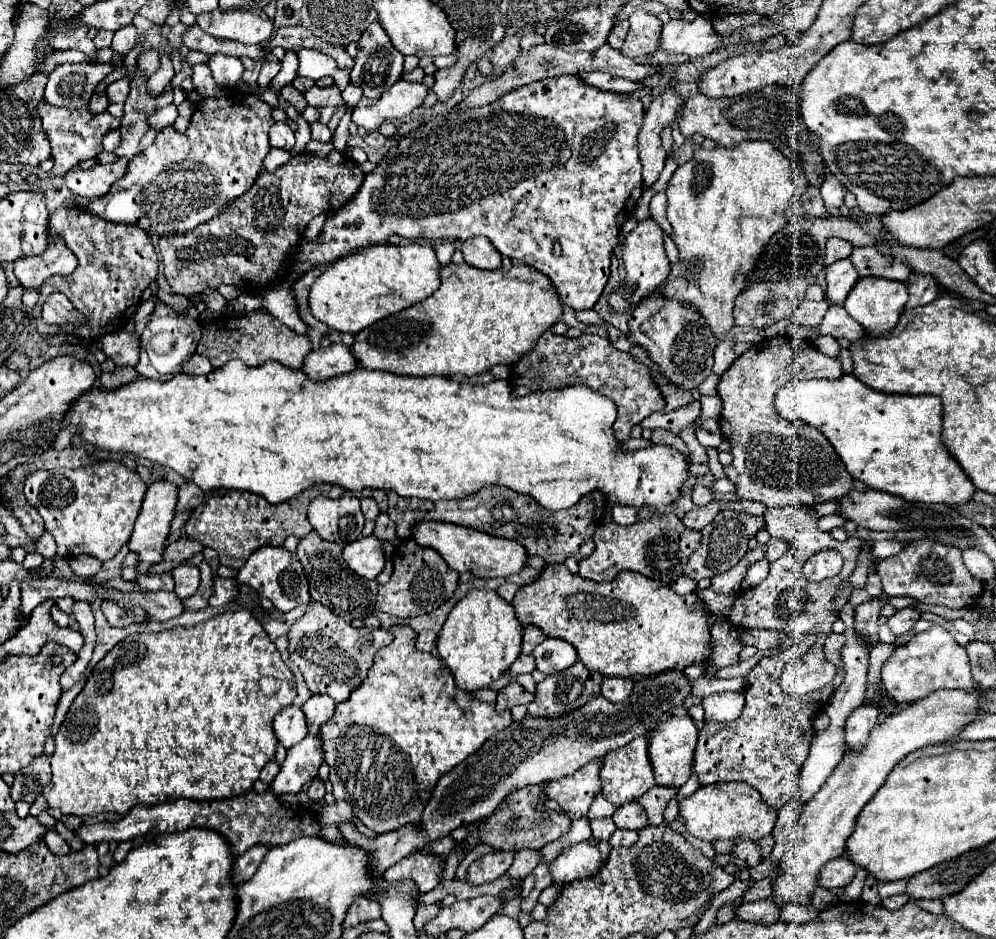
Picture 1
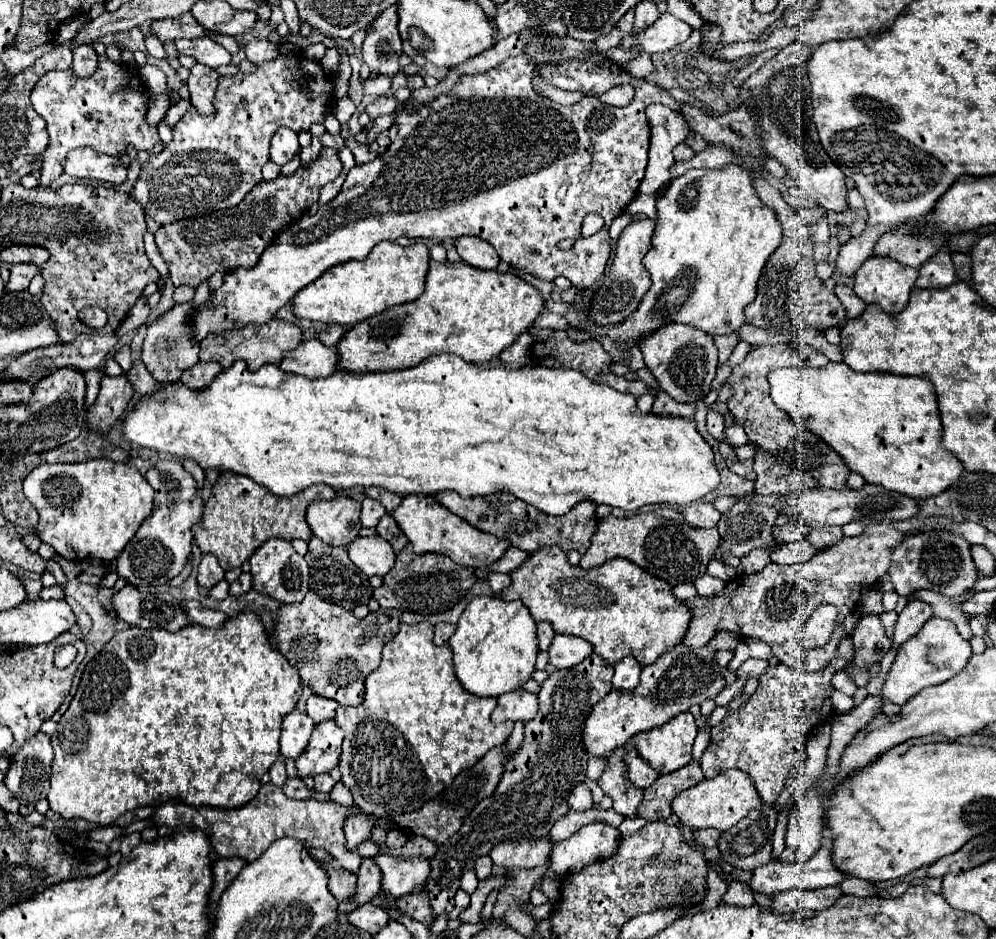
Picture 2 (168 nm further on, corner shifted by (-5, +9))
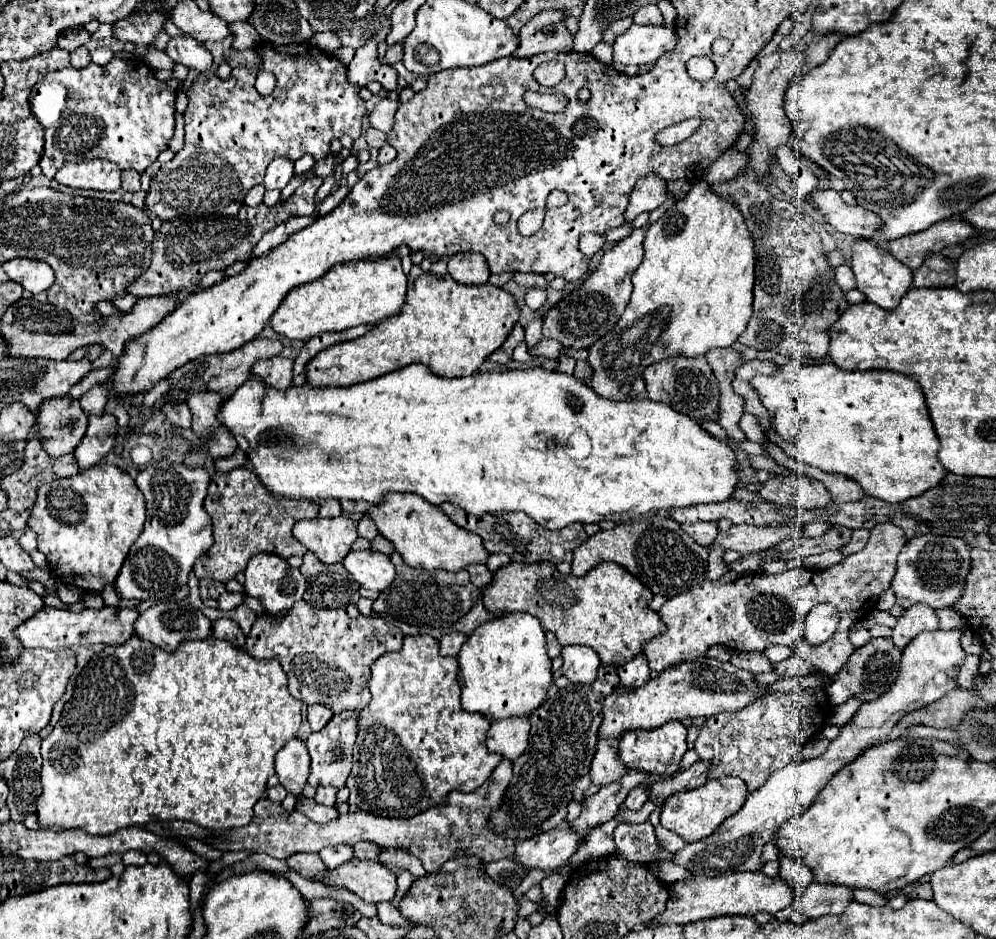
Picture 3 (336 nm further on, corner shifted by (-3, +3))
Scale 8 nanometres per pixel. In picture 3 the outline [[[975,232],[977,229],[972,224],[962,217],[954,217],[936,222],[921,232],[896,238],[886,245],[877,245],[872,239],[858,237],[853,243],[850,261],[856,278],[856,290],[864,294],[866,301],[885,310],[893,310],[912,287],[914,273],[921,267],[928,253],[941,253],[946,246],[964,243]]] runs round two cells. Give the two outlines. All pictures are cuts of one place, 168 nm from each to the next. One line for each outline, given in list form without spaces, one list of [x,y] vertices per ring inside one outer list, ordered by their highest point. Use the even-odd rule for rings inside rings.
[[[962,217],[947,218],[929,226],[929,229],[896,238],[886,245],[899,262],[916,271],[928,253],[941,253],[946,246],[964,243],[975,232],[976,227]]]
[[[858,237],[852,246],[851,269],[856,278],[856,290],[864,294],[866,301],[885,310],[896,308],[909,288],[912,287],[915,271],[902,264],[889,252],[887,245],[877,245],[869,238]]]

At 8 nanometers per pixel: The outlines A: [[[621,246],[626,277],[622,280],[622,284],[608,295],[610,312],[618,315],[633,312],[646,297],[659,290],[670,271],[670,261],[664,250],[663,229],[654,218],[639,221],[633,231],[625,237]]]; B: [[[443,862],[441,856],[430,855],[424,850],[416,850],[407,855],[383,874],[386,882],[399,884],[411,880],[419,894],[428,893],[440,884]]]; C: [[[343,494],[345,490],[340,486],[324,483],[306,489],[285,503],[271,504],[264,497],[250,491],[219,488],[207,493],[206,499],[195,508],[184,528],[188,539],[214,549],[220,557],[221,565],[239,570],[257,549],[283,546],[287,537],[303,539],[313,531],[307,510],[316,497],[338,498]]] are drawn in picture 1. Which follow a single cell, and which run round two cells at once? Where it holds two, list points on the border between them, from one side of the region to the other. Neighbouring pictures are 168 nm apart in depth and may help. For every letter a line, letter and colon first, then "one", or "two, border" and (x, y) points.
A: one
B: one
C: one

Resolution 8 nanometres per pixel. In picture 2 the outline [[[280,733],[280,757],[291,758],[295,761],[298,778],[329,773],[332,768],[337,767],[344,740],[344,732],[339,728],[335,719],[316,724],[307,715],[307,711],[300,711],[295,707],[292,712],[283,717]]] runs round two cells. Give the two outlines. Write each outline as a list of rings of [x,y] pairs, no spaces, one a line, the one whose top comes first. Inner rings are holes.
[[[298,708],[286,714],[281,724],[280,757],[298,759],[305,750],[316,722],[307,715],[307,711]]]
[[[335,719],[316,724],[302,755],[294,760],[298,778],[329,773],[337,767],[343,740],[344,732]]]

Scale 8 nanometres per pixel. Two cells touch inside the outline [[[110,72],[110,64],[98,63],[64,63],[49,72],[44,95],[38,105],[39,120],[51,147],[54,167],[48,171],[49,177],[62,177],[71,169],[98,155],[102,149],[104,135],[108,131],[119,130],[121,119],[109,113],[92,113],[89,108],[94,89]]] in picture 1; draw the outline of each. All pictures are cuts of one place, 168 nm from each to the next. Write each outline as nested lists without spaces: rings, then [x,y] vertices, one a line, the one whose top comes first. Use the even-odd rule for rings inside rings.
[[[64,63],[49,72],[43,98],[51,105],[79,109],[89,104],[94,89],[110,72],[110,64]]]
[[[42,100],[38,105],[39,120],[51,147],[51,157],[54,160],[54,167],[48,171],[49,177],[62,177],[71,169],[75,169],[82,163],[98,155],[102,149],[104,135],[108,131],[119,130],[121,119],[112,117],[109,113],[92,113],[89,104],[79,109],[67,109],[62,106],[51,105]]]

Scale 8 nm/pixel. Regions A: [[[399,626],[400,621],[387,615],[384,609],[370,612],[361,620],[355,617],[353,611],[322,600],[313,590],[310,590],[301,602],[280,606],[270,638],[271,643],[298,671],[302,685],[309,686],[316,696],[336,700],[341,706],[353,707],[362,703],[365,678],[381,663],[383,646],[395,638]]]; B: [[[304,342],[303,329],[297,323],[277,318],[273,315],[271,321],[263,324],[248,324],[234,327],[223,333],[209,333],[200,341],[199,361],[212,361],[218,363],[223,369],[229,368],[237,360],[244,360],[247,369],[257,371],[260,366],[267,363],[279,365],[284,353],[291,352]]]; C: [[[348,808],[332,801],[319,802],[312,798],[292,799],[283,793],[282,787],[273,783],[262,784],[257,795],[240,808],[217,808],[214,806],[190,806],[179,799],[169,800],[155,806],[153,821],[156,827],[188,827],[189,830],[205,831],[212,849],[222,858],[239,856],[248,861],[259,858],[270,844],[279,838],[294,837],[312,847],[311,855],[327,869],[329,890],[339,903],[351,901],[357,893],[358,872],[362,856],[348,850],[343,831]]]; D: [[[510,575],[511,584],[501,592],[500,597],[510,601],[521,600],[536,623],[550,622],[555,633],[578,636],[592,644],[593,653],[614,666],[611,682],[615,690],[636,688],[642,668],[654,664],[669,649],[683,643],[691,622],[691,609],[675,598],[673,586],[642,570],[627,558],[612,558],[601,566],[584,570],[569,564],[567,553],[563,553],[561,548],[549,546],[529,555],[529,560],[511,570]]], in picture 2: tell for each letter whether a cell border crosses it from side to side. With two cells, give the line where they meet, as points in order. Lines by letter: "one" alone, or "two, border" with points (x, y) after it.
A: one
B: one
C: two, border (313, 848), (315, 846), (323, 847), (343, 868), (357, 874)
D: two, border (614, 667), (623, 657), (628, 656), (633, 657), (642, 667)

